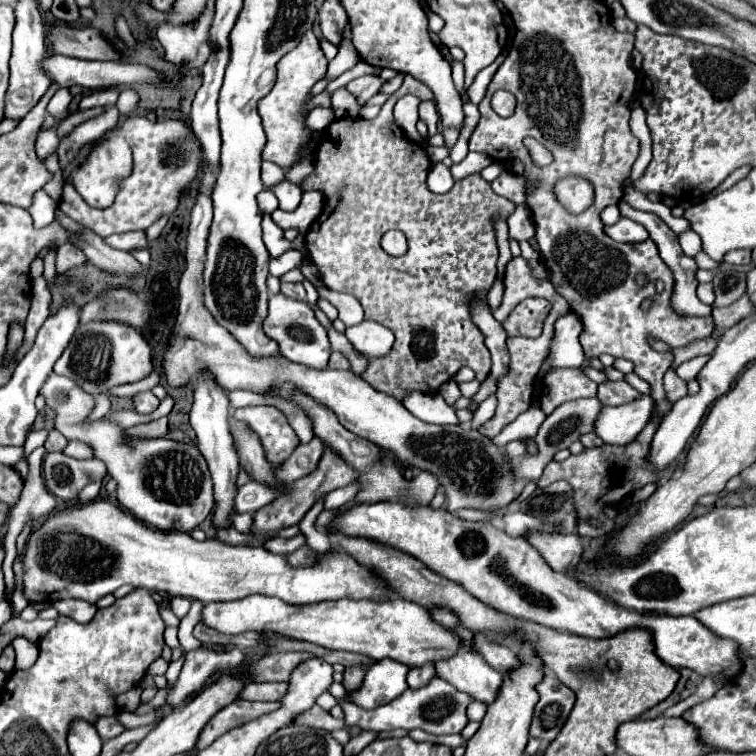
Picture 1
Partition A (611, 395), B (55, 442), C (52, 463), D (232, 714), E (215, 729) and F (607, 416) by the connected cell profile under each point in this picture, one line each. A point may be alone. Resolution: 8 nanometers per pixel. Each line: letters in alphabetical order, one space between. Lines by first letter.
A
B
C
D E
F

